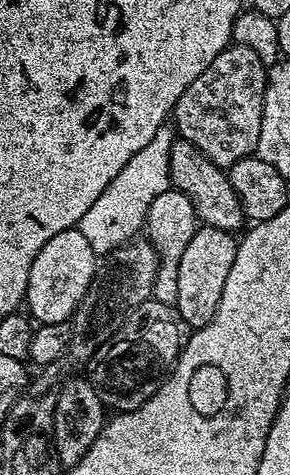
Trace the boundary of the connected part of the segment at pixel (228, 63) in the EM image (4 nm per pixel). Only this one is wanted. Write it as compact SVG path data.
M225 47L173 106L172 122L180 138L202 151L216 167L231 168L241 158L252 156L259 145L261 110L265 100L267 66L251 48Z

